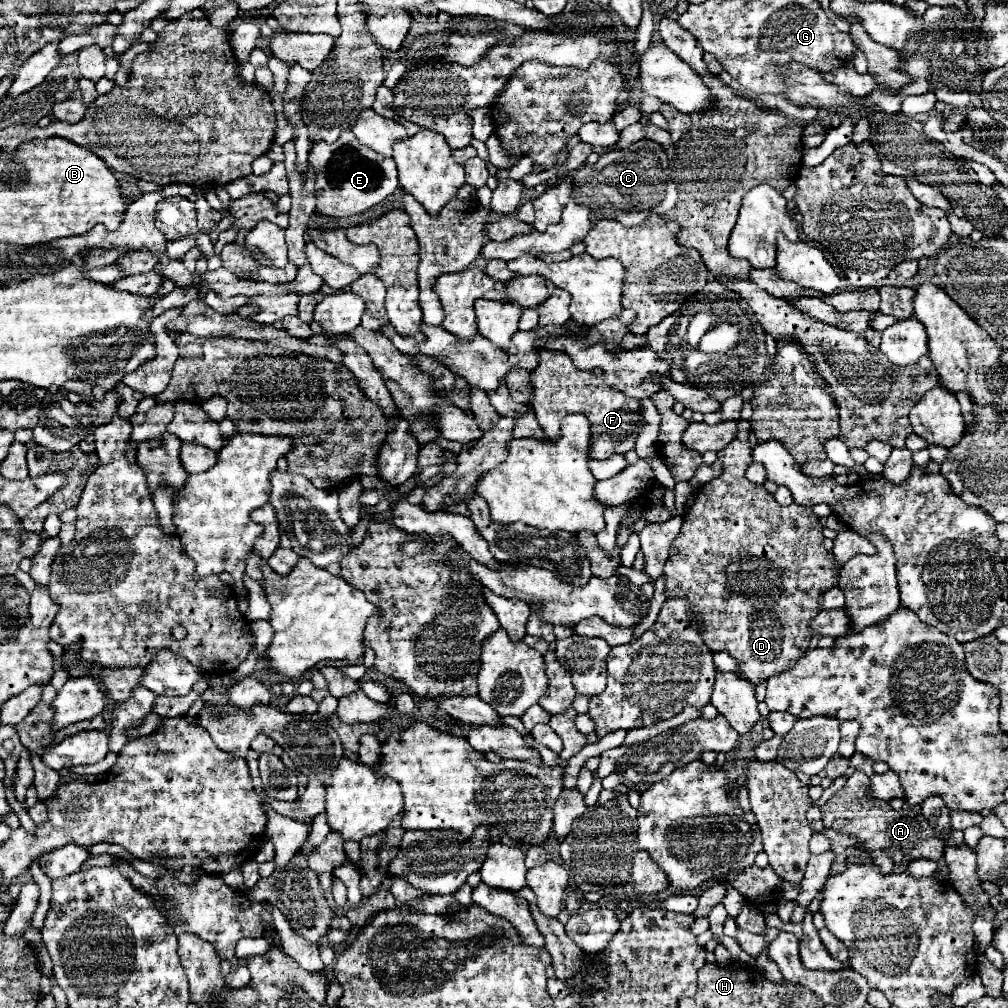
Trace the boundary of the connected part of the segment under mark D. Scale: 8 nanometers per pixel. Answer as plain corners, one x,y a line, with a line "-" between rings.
740,420
740,436
736,436
728,448
718,452
724,472
716,480
698,488
694,504
684,514
682,528
670,546
664,578
666,598
686,598
690,606
696,608
692,622
700,630
700,636
710,651
726,650
740,662
740,676
756,684
776,672
794,668
796,660
808,650
812,638
808,632
808,620
820,610
820,594
836,586
838,566
832,552
822,544
822,526
812,508
798,504
782,508
762,484
752,484
744,476
752,462
748,436
750,424

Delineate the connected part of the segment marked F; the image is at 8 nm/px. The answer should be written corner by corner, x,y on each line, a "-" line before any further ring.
540,350
540,364
532,370
532,386
534,398
530,400
530,406
534,408
546,438
558,440
562,420
572,412
582,412
590,416
592,422
592,458
606,460
612,454
626,454
634,450
636,438
644,428
642,412
638,408
640,400
626,398
620,390
608,386
602,370
578,370
568,354

